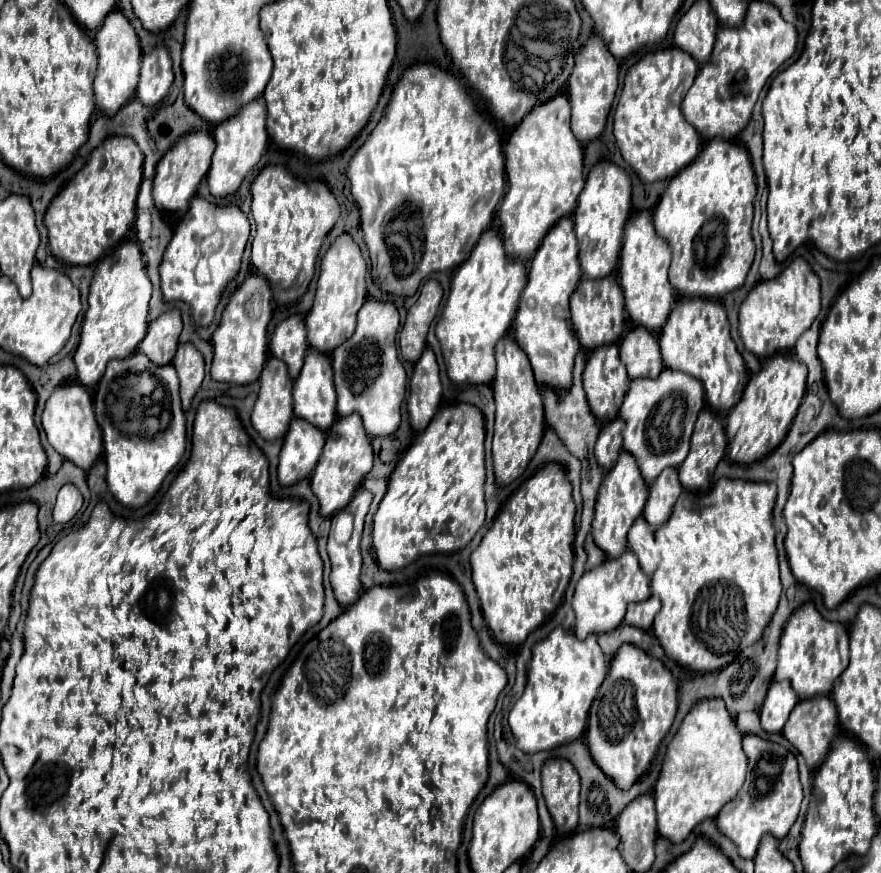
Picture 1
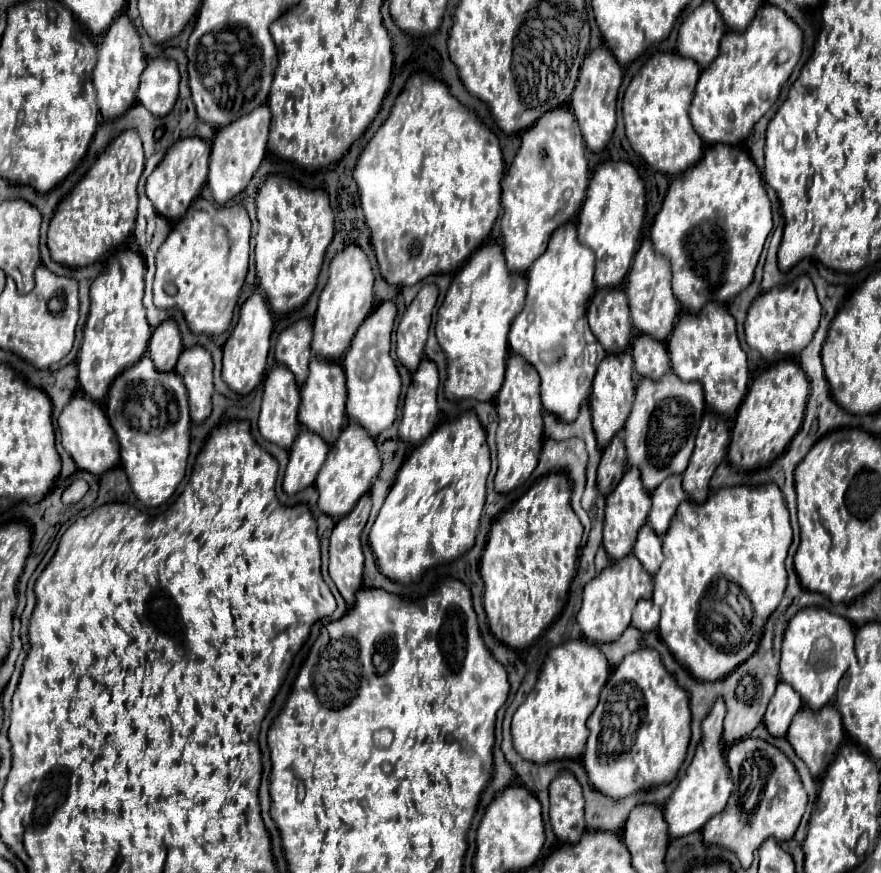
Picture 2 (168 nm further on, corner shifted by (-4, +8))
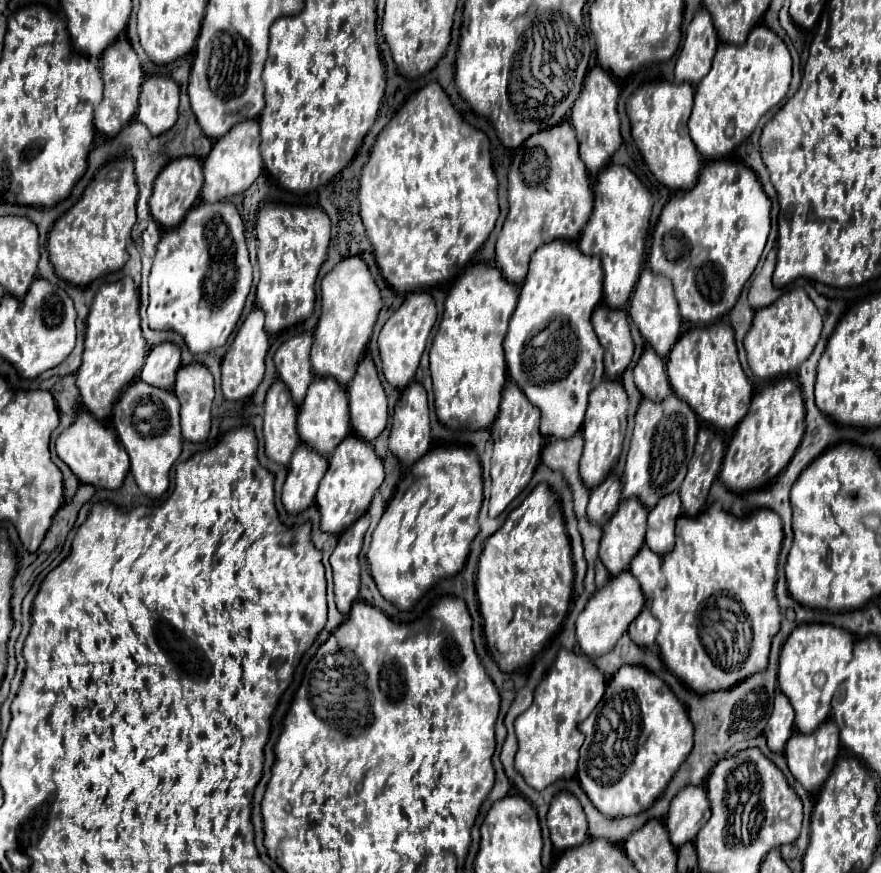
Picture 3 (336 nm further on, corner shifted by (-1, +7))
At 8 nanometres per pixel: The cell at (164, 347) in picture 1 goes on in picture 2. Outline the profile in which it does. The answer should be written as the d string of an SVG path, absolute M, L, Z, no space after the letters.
M173 320L163 322L161 326L157 326L153 330L153 336L149 340L149 356L155 364L155 368L159 368L159 372L171 372L175 368L181 352L183 352L181 336L179 336L179 328Z

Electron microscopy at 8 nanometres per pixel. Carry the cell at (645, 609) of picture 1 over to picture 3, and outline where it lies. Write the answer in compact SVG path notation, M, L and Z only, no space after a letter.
M644 607L640 611L640 615L632 621L628 633L630 633L632 641L636 641L638 645L652 645L654 639L656 639L658 627L660 627L660 623L656 621L656 617L652 617L650 609Z

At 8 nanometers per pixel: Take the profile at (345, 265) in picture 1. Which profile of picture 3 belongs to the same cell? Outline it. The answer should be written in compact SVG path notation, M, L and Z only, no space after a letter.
M352 255L340 261L320 285L320 319L314 329L314 343L312 343L312 371L320 377L334 377L342 385L346 385L356 371L358 359L364 355L366 345L370 341L378 311L382 307L380 291L368 271L368 265L360 255Z

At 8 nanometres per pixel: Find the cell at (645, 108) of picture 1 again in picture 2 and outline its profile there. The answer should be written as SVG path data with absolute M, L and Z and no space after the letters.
M653 54L631 80L623 98L623 120L631 148L655 170L679 176L693 168L703 156L703 140L689 118L699 66L679 54Z

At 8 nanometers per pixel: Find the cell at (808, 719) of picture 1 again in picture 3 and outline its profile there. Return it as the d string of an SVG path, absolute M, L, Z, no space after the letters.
M828 719L824 721L814 733L806 735L806 733L800 733L796 731L788 743L786 743L786 751L784 751L784 757L788 761L788 767L792 771L792 775L796 777L796 781L800 781L800 785L804 789L808 789L808 793L816 793L824 781L828 779L828 773L832 771L834 763L836 763L836 757L838 757L838 749L840 749L840 735L838 735L838 725Z

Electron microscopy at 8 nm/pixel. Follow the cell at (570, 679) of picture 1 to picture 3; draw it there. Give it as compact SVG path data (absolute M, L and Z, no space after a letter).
M560 647L544 681L534 691L532 705L514 721L514 733L518 739L514 765L528 779L528 785L534 789L544 789L556 779L570 779L576 773L578 751L584 743L578 723L592 713L604 691L606 677L600 673L600 669L596 669L596 665L584 653Z

